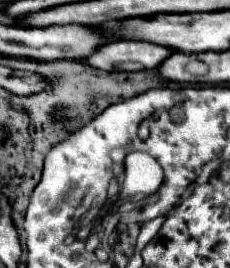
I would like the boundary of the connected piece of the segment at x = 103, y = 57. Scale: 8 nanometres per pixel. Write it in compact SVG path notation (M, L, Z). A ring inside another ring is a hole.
M116 40L102 46L90 58L82 60L100 70L116 70L116 72L132 72L132 70L148 70L160 66L172 52L168 46L138 42L138 40Z

